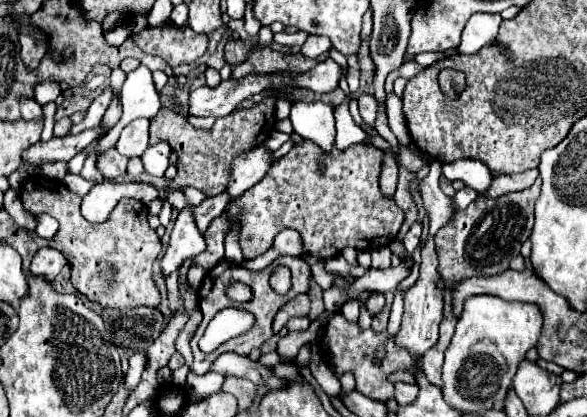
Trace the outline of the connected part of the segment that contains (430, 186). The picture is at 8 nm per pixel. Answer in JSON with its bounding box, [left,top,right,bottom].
[419,160,457,236]

